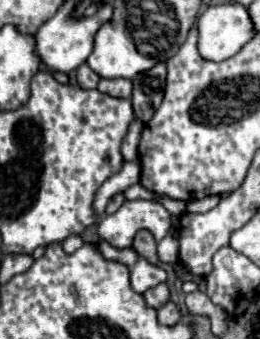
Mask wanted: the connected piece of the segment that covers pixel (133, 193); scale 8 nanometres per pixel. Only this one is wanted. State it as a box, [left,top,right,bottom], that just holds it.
[124,183,154,201]

